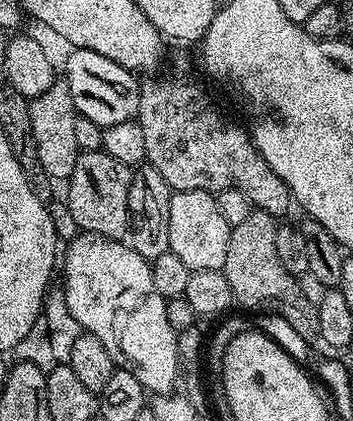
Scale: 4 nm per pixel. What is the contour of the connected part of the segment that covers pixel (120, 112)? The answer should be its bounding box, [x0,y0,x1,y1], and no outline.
[66,48,140,128]

